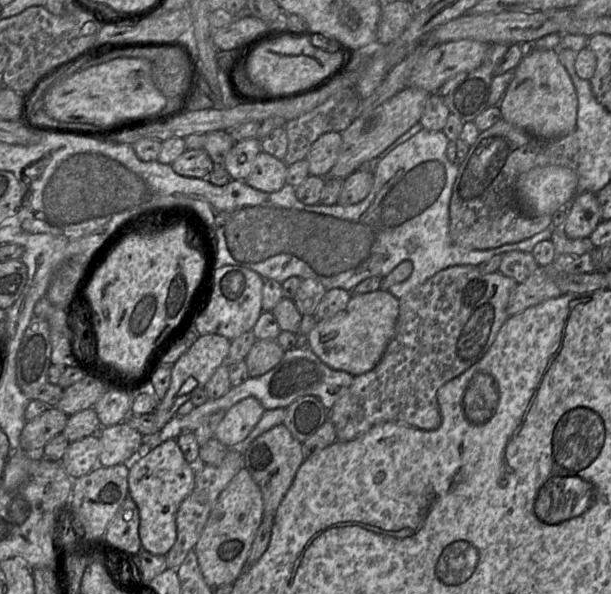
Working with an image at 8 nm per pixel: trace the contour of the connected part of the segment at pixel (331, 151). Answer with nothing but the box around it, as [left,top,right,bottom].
[306,132,342,177]

